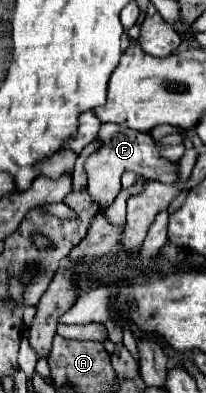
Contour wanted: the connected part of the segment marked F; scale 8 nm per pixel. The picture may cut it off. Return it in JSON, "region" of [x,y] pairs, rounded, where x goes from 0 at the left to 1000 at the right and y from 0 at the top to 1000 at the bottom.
{"region":[[[500,313],[481,354],[500,359],[500,374],[451,394],[432,394],[413,415],[422,445],[432,445],[422,481],[432,481],[432,496],[481,517],[481,527],[539,522],[558,511],[568,491],[587,486],[597,435],[646,435],[704,455],[811,466],[811,471],[840,471],[869,455],[869,425],[772,389],[772,369],[743,359],[723,338],[617,328],[597,318]]]}

